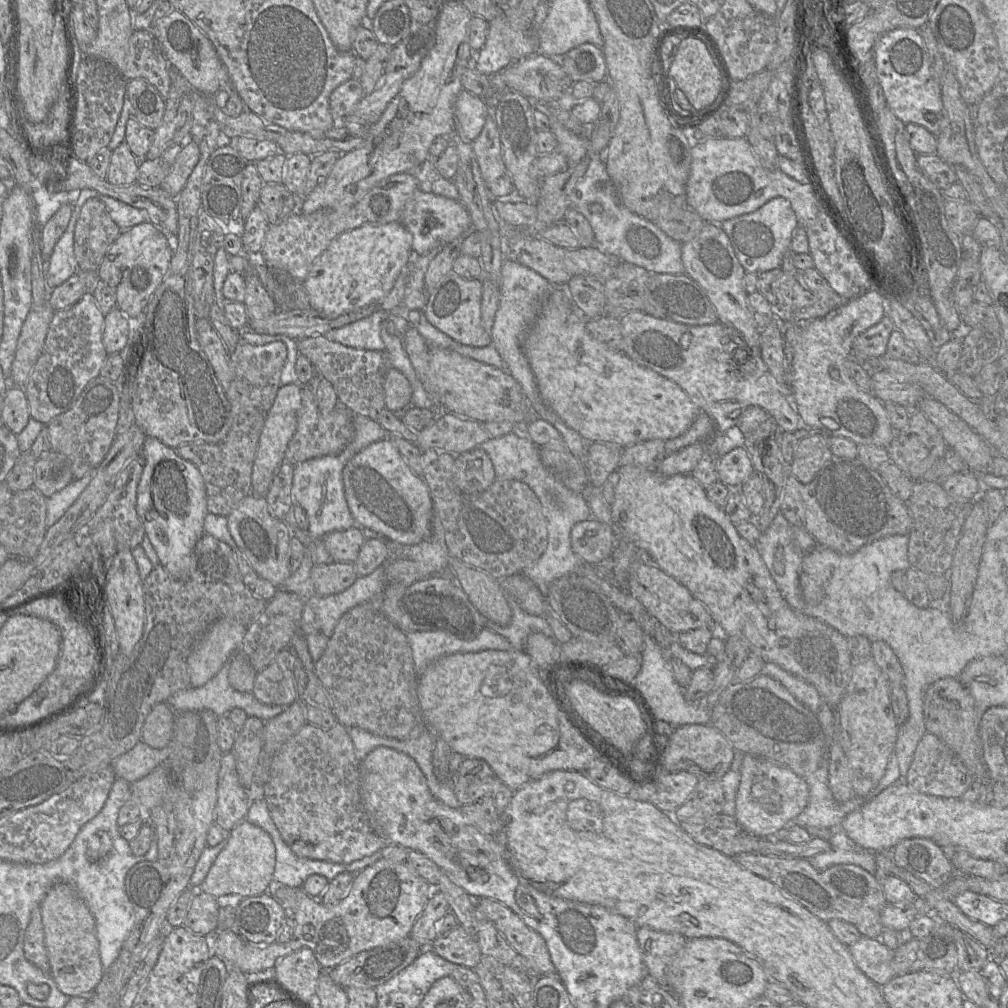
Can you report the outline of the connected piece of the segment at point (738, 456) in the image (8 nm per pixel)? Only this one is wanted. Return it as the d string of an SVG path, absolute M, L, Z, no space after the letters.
M737 447L721 456L716 465L718 481L733 489L740 489L754 473L751 460L744 447Z

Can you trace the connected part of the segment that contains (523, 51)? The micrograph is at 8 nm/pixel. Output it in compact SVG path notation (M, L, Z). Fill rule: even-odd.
M504 14L488 22L488 32L483 47L479 50L476 69L485 75L502 73L512 62L519 61L538 52L535 30L520 32L513 29Z

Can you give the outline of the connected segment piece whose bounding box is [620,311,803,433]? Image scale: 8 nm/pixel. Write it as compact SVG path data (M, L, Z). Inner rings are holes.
M631 311L623 315L620 318L620 322L622 326L622 336L624 340L623 352L639 365L647 367L675 382L689 396L689 398L699 407L701 412L707 414L712 419L715 425L716 433L724 433L730 428L737 426L737 421L739 416L743 413L744 410L746 410L751 406L759 406L763 410L765 410L768 414L770 414L770 416L772 416L777 425L784 432L793 432L797 429L802 428L803 421L799 417L798 413L790 407L786 399L787 393L790 393L788 392L789 389L787 388L787 386L780 386L777 383L776 379L768 371L768 368L761 357L760 348L748 347L743 336L735 328L728 327L719 322L710 325L686 325L671 320L656 318L643 311Z

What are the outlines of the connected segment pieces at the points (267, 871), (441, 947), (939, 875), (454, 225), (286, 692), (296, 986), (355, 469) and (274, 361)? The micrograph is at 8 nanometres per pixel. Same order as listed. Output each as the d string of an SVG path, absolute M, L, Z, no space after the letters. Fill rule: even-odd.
M245 819L228 833L226 846L216 857L197 891L215 898L231 894L249 898L264 894L273 888L275 858L275 846L271 837L263 829Z
M461 925L446 936L437 937L427 948L431 948L441 958L466 968L474 968L482 956L475 935Z
M928 838L901 840L892 849L891 857L898 867L934 889L941 889L955 875L955 869L943 849Z
M417 189L406 202L400 222L411 233L414 255L425 255L474 230L469 212L460 200Z
M284 649L263 670L257 672L252 694L262 703L287 707L297 701L294 657Z
M301 948L281 958L271 974L301 999L315 1003L317 984L322 972L323 968L313 951Z
M389 438L383 439L378 442L374 442L370 444L369 446L365 447L360 452L358 452L356 455L354 455L345 465L342 472L342 477L343 477L344 491L345 491L347 504L355 520L355 524L357 526L360 526L361 528L368 528L374 534L384 537L395 544L401 544L401 545L418 544L430 536L432 520L434 517L434 505L433 505L431 495L430 495L429 488L426 482L424 481L423 477L415 474L410 469L405 459L402 457L399 450L395 446L395 444Z
M241 341L230 354L234 379L226 391L231 406L232 425L226 438L216 444L188 442L176 448L177 454L195 464L206 485L209 513L228 516L252 489L252 471L259 439L267 414L273 405L280 384L281 371L287 357L281 341L252 345Z

